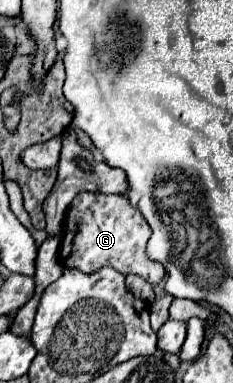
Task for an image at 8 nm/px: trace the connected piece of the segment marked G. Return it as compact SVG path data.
M79 193L69 205L63 221L63 239L61 251L63 263L67 267L77 267L83 273L93 273L101 267L113 267L121 275L135 273L149 281L151 285L159 285L165 281L165 267L157 261L151 261L145 253L147 239L151 229L137 207L131 205L128 194Z

